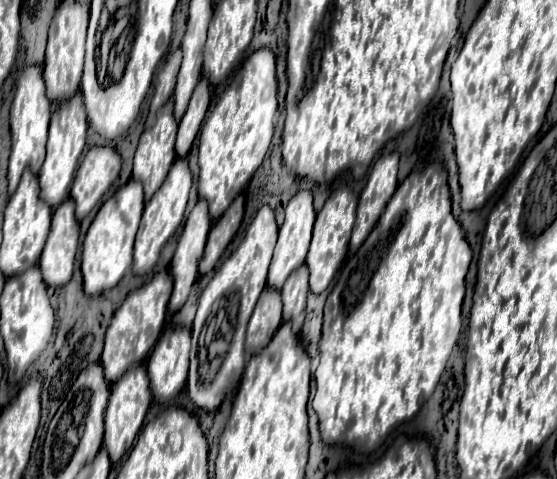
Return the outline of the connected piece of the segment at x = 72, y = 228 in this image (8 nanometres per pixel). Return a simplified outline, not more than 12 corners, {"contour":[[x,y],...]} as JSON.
{"contour":[[68,198],[40,256],[48,286],[72,278],[80,226]]}

